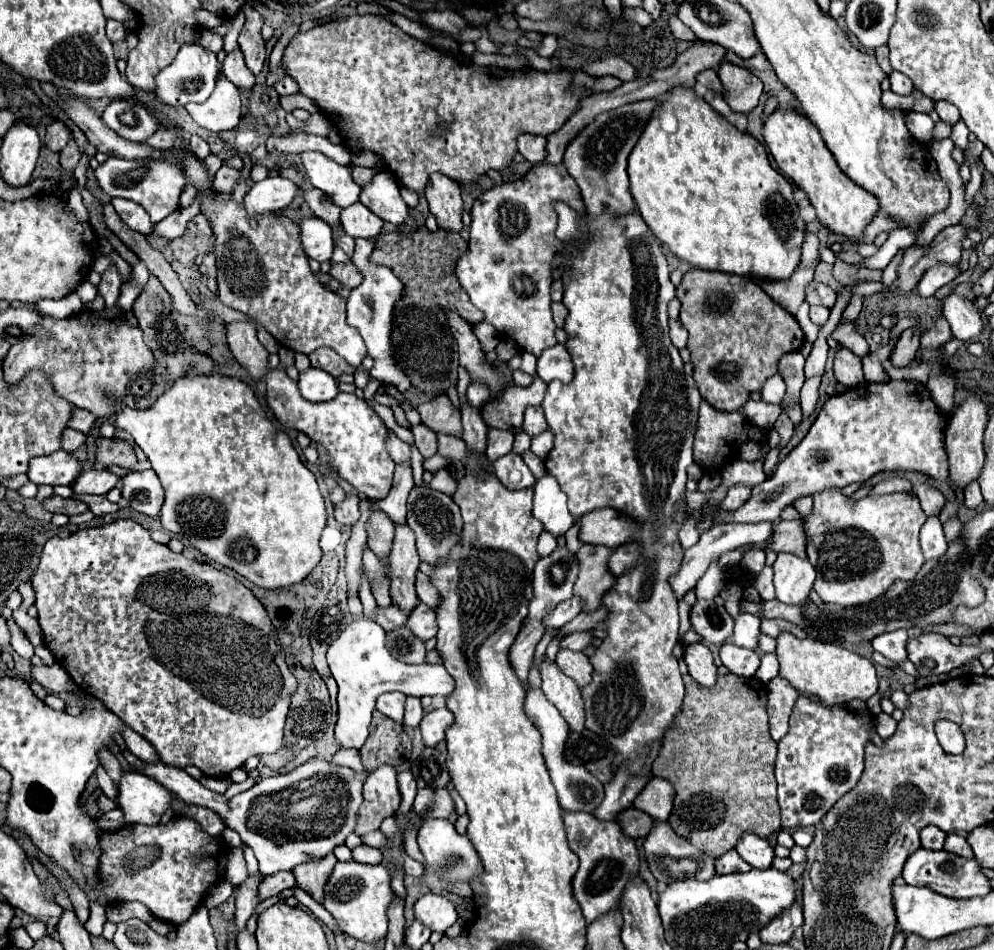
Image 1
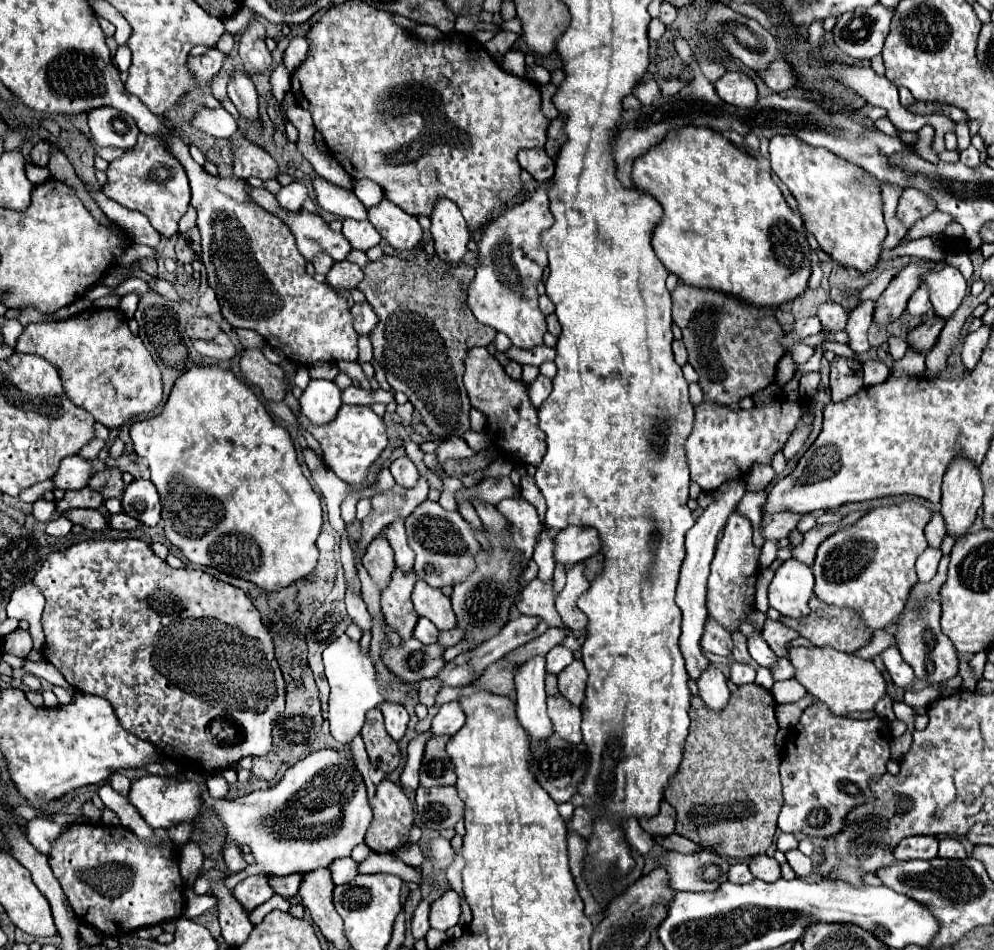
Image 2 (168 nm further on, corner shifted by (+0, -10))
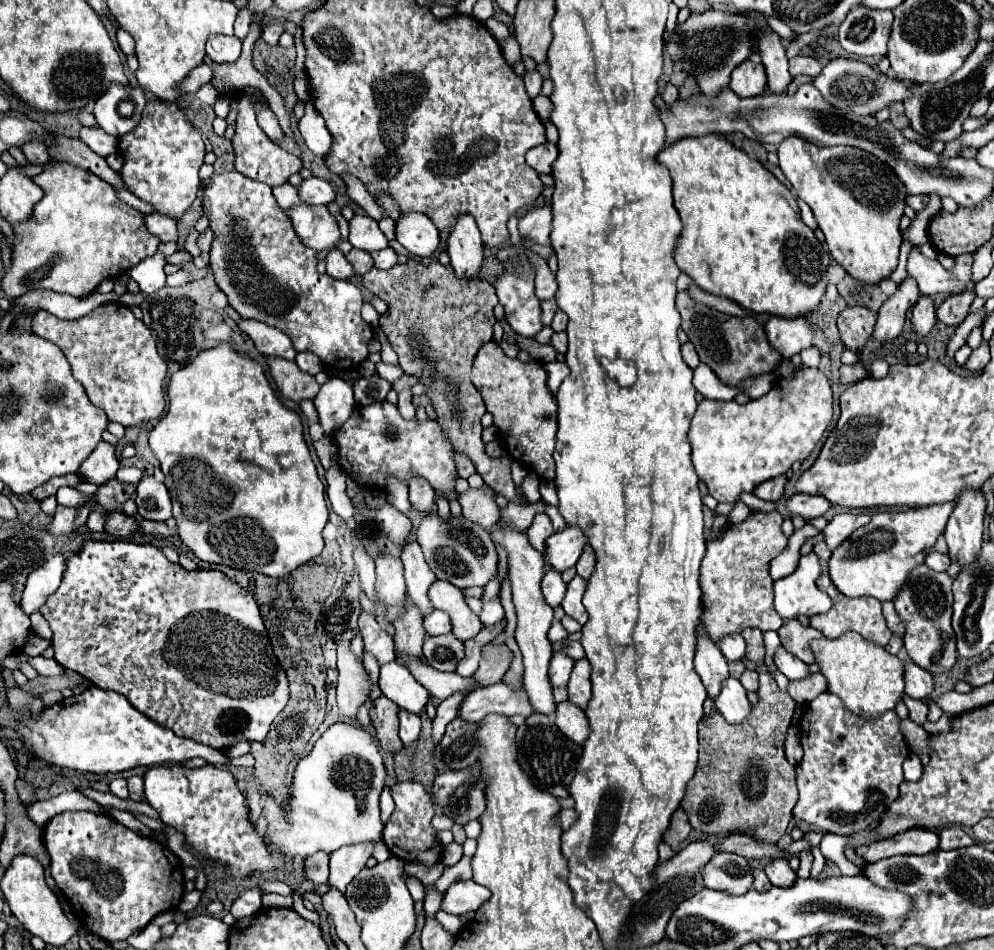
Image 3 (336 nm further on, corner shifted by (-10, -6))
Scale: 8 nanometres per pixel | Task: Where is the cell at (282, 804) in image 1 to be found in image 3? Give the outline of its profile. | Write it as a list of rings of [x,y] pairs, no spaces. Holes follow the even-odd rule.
[[[334,723],[328,731],[314,743],[314,749],[300,759],[294,771],[292,799],[288,805],[278,805],[272,797],[264,803],[264,817],[268,819],[266,841],[274,849],[282,851],[288,859],[292,857],[310,857],[316,851],[334,853],[342,845],[362,843],[362,841],[380,841],[382,839],[382,821],[378,799],[386,785],[386,767],[376,745],[376,739],[354,723]]]

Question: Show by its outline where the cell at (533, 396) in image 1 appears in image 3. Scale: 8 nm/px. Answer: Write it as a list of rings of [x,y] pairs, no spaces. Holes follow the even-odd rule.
[[[552,361],[546,365],[546,373],[548,373],[548,387],[552,393],[558,391],[560,383],[564,381],[564,377],[570,373],[568,365],[564,361]]]

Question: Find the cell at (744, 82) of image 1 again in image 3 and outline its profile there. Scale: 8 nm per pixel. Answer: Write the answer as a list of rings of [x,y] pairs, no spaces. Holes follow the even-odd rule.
[[[744,61],[732,71],[730,89],[736,91],[740,97],[752,97],[760,95],[766,89],[766,71],[762,63]]]

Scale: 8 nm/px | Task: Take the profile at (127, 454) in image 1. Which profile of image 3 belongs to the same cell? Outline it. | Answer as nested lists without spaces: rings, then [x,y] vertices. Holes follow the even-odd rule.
[[[116,479],[104,483],[98,493],[96,493],[96,503],[102,511],[112,513],[112,511],[122,511],[122,505],[130,499],[130,495],[136,491],[134,485],[124,485],[118,483]]]

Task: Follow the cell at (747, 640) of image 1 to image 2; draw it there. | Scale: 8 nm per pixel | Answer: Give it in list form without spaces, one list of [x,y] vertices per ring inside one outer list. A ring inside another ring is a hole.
[[[754,633],[748,637],[748,651],[750,651],[752,659],[762,667],[770,667],[776,661],[776,655],[772,653],[772,649],[768,649],[768,645],[760,633]]]

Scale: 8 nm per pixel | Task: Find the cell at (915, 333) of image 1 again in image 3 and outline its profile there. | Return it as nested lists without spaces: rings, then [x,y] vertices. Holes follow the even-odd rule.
[[[972,289],[962,291],[960,295],[946,297],[946,301],[936,311],[938,321],[942,321],[944,325],[960,325],[964,321],[964,317],[968,315],[968,309],[970,309],[970,303],[974,301],[974,297],[976,295]]]

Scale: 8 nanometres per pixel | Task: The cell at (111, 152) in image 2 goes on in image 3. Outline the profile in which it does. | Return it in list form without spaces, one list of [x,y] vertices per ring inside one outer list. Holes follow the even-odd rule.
[[[82,127],[78,133],[78,139],[82,139],[100,157],[108,157],[118,151],[118,141],[112,139],[112,135],[108,135],[106,131],[100,131],[100,127],[94,127],[94,129]]]

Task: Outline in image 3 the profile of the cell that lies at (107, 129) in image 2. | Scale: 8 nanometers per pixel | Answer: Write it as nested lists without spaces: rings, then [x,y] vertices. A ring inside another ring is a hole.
[[[110,83],[108,91],[100,95],[100,99],[96,99],[94,117],[106,133],[122,137],[124,133],[132,131],[138,125],[144,105],[146,105],[146,93],[138,85],[120,87],[120,83]],[[126,101],[130,103],[130,111],[122,113],[120,107]]]

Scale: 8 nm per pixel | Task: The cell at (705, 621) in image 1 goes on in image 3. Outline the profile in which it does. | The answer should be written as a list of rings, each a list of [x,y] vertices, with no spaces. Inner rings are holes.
[[[732,633],[728,637],[724,637],[720,643],[718,643],[722,655],[728,659],[728,661],[740,661],[744,659],[744,653],[746,653],[746,643],[742,639],[742,635],[738,633]]]

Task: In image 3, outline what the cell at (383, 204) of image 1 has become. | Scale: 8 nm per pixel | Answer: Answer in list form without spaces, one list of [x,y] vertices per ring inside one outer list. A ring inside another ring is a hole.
[[[404,213],[396,221],[396,241],[416,257],[430,257],[440,243],[440,231],[422,213]]]

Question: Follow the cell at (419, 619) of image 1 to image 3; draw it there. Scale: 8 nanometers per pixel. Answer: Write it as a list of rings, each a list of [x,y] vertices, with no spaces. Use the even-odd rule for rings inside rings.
[[[432,611],[432,615],[424,619],[424,629],[428,635],[444,635],[452,629],[450,617],[444,611]]]

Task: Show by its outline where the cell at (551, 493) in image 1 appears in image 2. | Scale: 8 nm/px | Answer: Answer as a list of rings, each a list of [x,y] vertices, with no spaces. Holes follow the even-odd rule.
[[[542,529],[538,533],[538,543],[536,543],[532,559],[540,567],[538,579],[550,581],[552,579],[552,571],[554,571],[554,537],[546,529]]]

